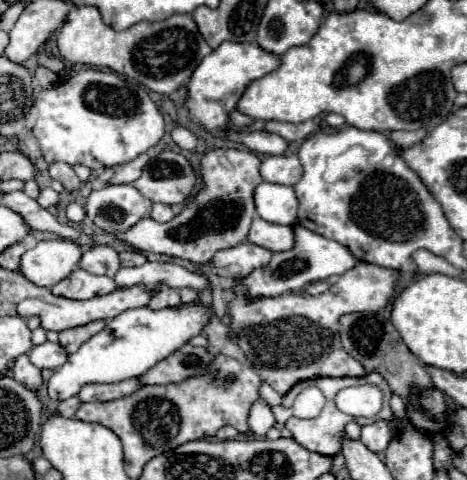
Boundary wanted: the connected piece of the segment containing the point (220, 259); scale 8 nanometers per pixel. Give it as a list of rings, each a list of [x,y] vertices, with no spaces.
[[[240,243],[232,249],[222,249],[214,255],[216,273],[224,279],[246,277],[252,269],[264,267],[270,261],[272,253],[254,243]]]

